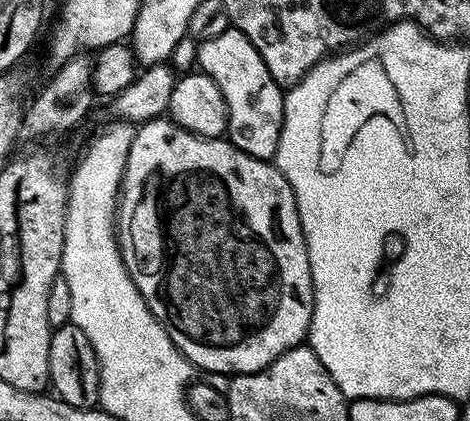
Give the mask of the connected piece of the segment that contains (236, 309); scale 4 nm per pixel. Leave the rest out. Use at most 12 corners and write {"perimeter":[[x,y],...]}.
{"perimeter":[[136,130],[125,269],[176,349],[248,375],[308,338],[274,162]]}

